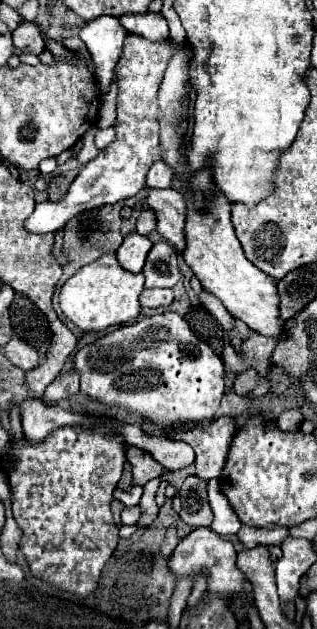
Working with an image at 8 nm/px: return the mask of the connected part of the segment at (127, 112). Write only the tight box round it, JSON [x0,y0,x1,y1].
[27,34,173,232]

